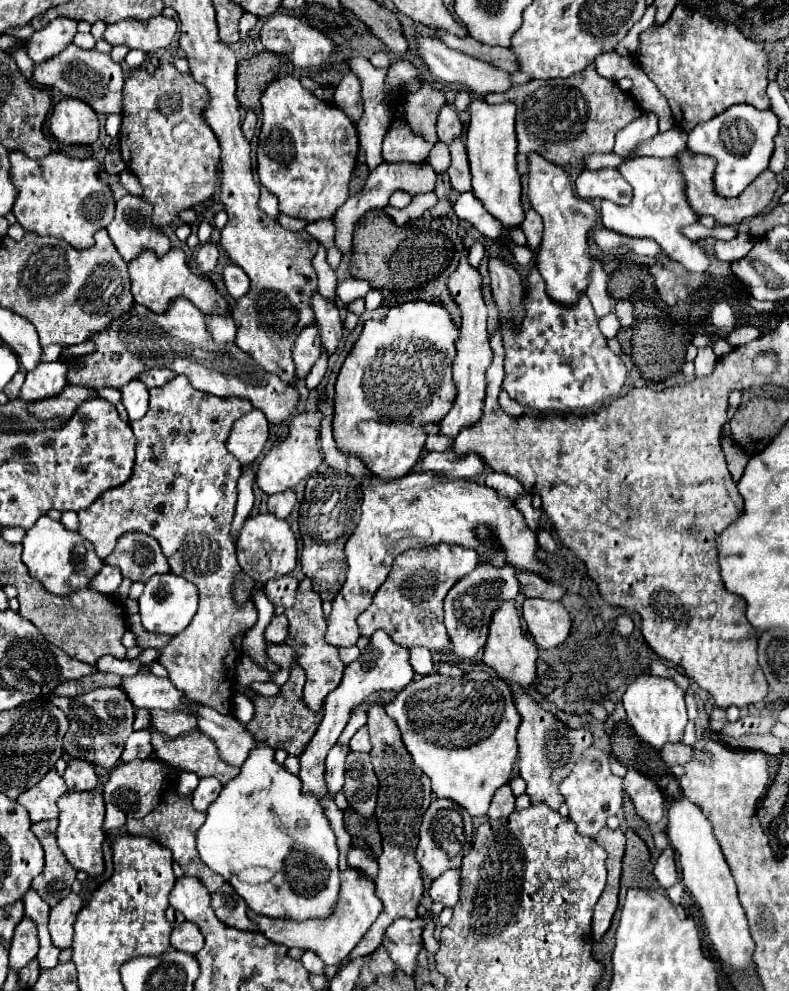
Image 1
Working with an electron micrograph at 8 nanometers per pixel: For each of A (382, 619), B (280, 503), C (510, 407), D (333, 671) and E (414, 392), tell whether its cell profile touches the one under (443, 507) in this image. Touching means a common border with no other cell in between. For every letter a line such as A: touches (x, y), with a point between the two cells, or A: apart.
A: touches (393, 563)
B: apart
C: apart
D: touches (326, 638)
E: touches (390, 480)

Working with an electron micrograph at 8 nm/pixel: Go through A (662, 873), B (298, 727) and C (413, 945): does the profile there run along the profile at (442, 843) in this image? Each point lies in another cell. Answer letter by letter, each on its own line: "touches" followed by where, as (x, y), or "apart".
A: apart
B: apart
C: apart

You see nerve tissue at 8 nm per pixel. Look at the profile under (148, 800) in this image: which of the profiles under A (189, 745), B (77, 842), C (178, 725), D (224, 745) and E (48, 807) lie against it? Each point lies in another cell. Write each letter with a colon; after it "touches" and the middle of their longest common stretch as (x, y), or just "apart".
A: touches (160, 760)
B: touches (104, 814)
C: apart
D: apart
E: apart

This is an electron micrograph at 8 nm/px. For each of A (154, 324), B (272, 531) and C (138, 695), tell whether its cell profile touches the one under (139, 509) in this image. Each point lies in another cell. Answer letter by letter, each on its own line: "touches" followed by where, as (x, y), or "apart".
A: touches (215, 394)
B: touches (236, 557)
C: touches (179, 690)

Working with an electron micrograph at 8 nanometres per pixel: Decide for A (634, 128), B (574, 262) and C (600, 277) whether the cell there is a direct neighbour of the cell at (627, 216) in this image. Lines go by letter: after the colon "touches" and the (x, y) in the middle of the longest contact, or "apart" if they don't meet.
A: touches (631, 159)
B: touches (600, 216)
C: apart

